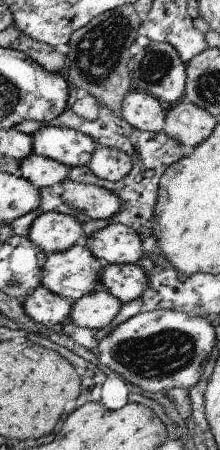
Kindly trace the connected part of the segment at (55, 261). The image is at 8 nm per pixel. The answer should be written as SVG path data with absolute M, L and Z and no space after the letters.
M78 242L66 251L48 255L42 268L41 285L48 291L73 302L100 288L100 274L106 265L107 263L103 260L95 258L83 242Z

